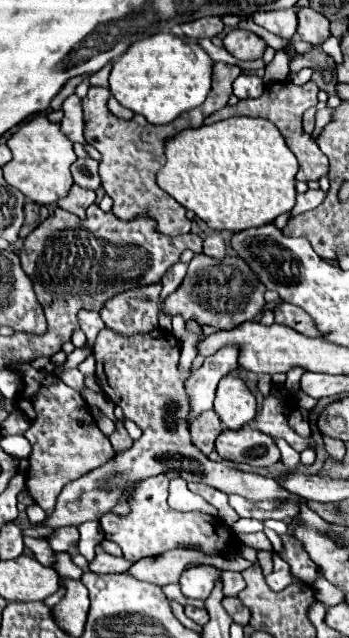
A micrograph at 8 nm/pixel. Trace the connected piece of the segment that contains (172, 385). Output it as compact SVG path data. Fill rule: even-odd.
M104 327L94 343L92 349L94 357L96 357L96 377L102 381L102 389L104 393L122 407L124 417L134 421L140 429L142 429L142 437L138 441L134 441L134 445L128 451L118 453L113 459L102 467L86 473L84 477L64 485L62 493L58 495L56 507L54 511L42 521L42 525L48 527L64 527L64 525L82 525L84 521L92 521L96 519L94 513L106 513L106 509L110 509L110 505L116 505L118 499L122 495L122 489L131 482L138 482L140 479L152 477L152 475L160 475L160 473L178 473L180 477L184 477L186 481L194 481L194 483L206 483L214 489L220 489L222 493L236 493L242 495L246 499L252 501L262 501L262 499L272 499L272 497L294 497L288 495L274 479L270 477L262 477L256 473L244 473L232 467L226 467L224 463L214 463L210 461L200 449L194 449L194 443L190 441L190 429L188 429L188 413L190 413L190 399L186 393L186 379L190 373L180 371L178 367L178 359L180 359L180 343L176 341L176 337L172 335L172 331L166 331L162 327L156 327L148 333L136 333L136 335L120 335L114 333L112 329ZM110 485L110 489L104 489L104 486Z

